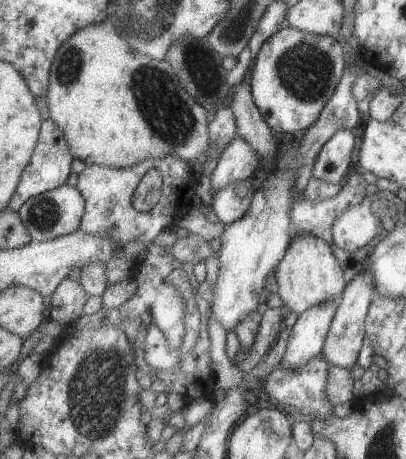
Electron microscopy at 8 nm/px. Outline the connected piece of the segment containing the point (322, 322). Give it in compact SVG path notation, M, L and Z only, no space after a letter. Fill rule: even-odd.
M341 297L308 307L299 315L291 329L289 343L282 364L297 369L308 361L322 355L333 318L337 313Z

